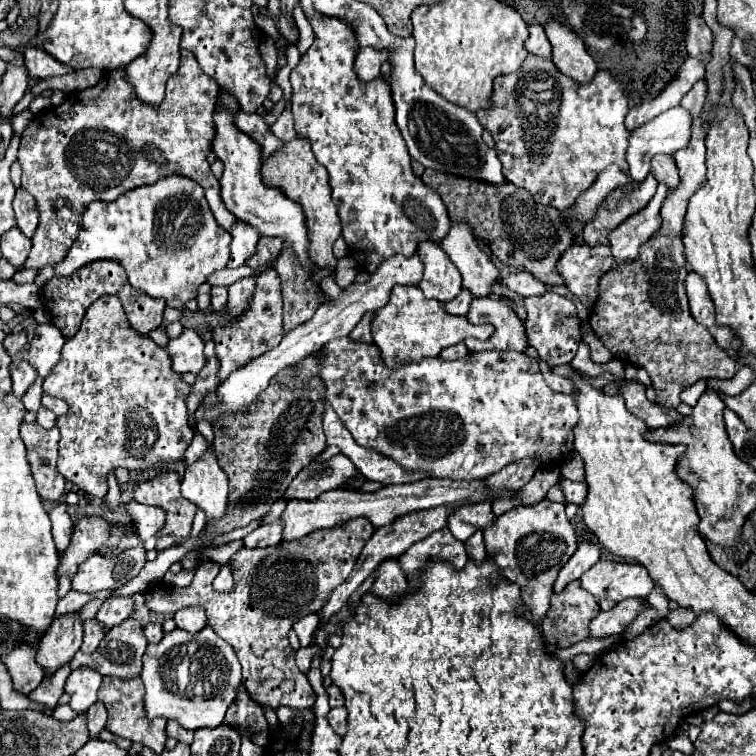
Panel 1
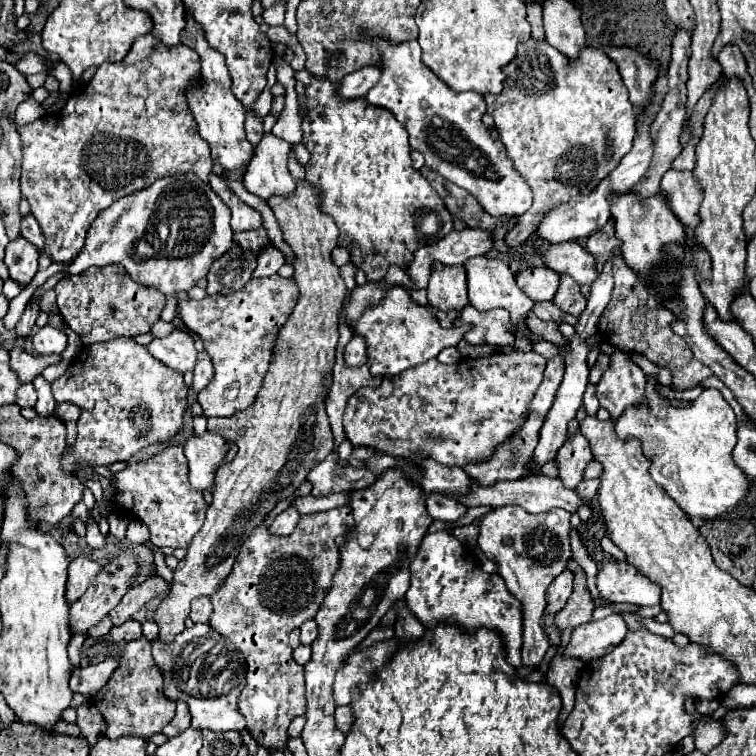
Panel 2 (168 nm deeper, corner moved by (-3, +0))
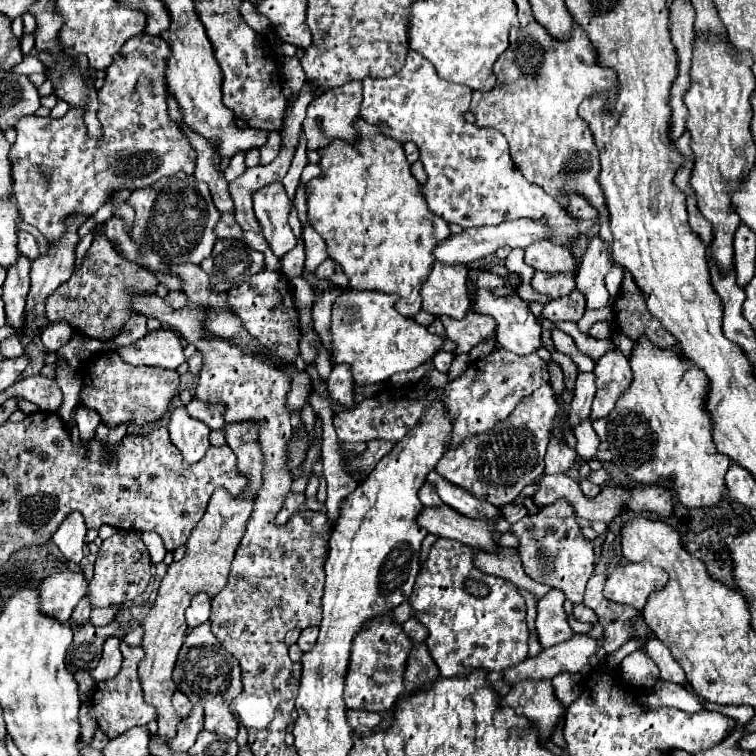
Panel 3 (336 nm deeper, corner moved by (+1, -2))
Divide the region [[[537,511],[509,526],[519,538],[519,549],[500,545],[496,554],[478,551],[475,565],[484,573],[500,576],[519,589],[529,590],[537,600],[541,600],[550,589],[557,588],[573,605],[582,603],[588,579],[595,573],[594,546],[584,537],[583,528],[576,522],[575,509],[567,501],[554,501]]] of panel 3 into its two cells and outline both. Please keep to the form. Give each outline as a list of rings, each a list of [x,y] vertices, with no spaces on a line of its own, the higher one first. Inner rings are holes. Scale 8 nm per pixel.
[[[554,501],[537,511],[509,526],[520,541],[519,553],[524,572],[539,584],[564,592],[565,599],[573,605],[582,603],[588,579],[595,573],[594,546],[584,537],[583,528],[576,522],[575,509],[567,501]]]
[[[499,546],[496,554],[489,551],[475,553],[475,565],[484,573],[505,578],[516,587],[529,590],[537,600],[541,600],[551,588],[539,584],[524,572],[519,549]]]

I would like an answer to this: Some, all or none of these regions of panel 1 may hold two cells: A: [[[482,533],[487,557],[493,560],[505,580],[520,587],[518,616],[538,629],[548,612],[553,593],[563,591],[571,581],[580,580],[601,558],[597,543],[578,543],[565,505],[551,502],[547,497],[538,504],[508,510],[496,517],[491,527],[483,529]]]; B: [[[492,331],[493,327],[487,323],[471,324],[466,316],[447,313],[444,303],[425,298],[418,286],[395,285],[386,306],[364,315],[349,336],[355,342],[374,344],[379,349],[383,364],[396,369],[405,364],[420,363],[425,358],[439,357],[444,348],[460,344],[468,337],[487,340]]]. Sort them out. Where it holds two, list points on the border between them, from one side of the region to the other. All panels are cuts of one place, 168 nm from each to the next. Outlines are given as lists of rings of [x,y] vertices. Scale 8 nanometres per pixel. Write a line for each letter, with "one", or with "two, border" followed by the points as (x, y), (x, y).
A: two, border (579, 544), (559, 570), (553, 582), (554, 592)
B: two, border (372, 313), (369, 329), (374, 343)

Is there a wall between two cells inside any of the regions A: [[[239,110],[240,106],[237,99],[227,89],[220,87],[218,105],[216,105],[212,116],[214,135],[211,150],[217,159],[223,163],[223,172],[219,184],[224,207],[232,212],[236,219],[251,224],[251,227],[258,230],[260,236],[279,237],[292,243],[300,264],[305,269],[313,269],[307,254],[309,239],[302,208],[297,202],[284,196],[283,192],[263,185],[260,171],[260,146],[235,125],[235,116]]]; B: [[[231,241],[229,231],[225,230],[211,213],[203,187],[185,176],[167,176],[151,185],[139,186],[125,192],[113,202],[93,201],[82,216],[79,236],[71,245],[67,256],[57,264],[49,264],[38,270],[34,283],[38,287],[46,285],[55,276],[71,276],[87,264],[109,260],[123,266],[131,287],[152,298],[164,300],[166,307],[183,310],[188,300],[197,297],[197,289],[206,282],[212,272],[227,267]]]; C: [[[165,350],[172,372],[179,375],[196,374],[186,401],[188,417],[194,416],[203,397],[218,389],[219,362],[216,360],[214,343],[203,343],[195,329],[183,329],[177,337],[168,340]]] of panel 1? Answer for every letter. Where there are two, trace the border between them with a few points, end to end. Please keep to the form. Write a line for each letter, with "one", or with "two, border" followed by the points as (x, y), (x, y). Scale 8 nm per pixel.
A: one
B: one
C: two, border (204, 343), (204, 361), (196, 375)

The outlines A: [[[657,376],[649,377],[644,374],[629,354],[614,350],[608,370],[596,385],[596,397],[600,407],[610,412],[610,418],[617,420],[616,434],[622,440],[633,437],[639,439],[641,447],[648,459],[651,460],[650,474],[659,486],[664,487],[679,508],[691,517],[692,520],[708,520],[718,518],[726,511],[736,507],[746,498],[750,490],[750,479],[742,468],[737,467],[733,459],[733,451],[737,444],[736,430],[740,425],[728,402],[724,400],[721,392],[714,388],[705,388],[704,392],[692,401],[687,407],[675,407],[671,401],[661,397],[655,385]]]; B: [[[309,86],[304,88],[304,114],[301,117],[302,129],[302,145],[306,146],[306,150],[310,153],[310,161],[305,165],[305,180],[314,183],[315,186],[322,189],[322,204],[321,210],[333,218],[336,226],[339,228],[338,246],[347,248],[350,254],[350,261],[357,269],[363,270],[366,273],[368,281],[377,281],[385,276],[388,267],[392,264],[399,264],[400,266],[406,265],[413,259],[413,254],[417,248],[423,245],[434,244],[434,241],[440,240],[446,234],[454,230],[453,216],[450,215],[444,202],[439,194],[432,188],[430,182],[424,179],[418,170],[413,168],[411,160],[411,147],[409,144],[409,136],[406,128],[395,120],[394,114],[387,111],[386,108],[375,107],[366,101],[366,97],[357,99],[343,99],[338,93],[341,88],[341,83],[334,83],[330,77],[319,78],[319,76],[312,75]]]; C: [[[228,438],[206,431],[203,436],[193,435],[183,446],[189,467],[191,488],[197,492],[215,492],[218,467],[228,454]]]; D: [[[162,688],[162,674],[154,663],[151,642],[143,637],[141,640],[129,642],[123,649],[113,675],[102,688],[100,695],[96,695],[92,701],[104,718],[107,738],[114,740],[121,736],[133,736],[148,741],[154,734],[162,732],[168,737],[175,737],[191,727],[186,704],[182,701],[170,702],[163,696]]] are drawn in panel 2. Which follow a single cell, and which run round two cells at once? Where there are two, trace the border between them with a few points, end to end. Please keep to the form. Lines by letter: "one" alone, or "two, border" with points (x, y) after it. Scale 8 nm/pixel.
A: two, border (648, 377), (644, 392), (645, 400), (638, 405), (627, 407), (617, 419)
B: one
C: one
D: two, border (175, 703), (174, 714), (162, 731)

